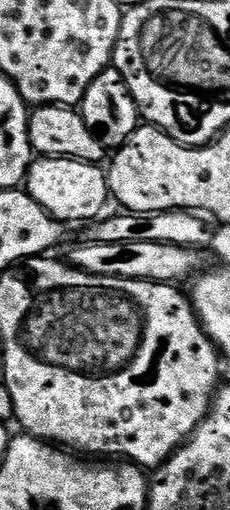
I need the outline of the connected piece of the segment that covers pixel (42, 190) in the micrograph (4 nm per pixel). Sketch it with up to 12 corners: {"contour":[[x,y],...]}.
{"contour":[[34,159],[27,191],[62,222],[96,221],[111,200],[104,167]]}

